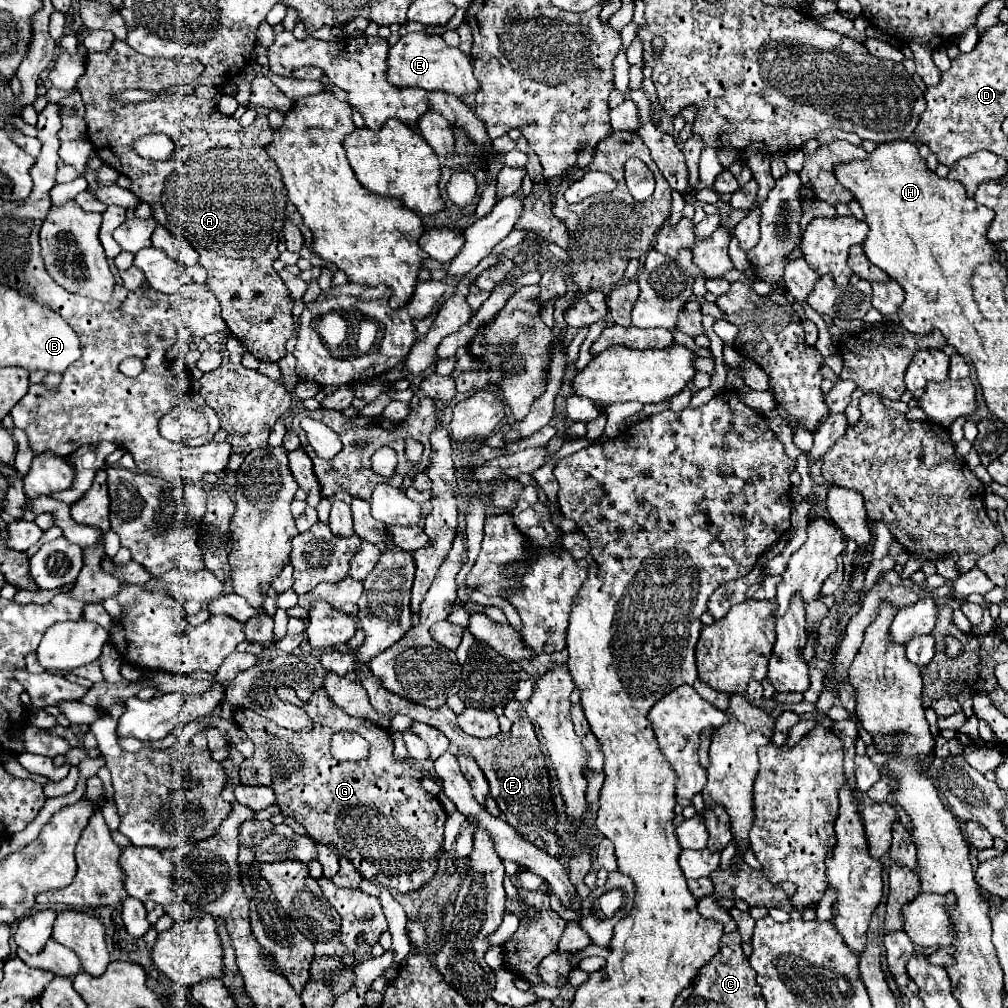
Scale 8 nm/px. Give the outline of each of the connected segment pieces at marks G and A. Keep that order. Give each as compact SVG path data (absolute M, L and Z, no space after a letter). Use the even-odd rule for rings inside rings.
M316 690L310 696L310 700L306 702L306 712L314 722L314 730L310 734L296 734L292 730L280 728L276 722L262 718L252 710L234 712L234 722L248 734L248 738L254 744L254 756L244 760L242 764L240 782L270 786L276 796L274 804L282 810L282 814L294 818L310 834L310 838L314 838L320 844L332 846L332 850L338 856L348 858L362 878L384 888L394 888L402 894L422 888L438 870L438 854L442 852L446 824L446 812L440 800L420 786L420 780L424 778L422 772L394 758L394 742L384 728L368 720L344 714L342 708L338 708L334 700L326 694L326 690ZM342 728L366 734L366 740L372 748L368 760L338 762L330 754L330 738L334 732L340 732Z
M114 40L108 52L96 52L88 62L86 74L77 82L86 107L85 121L88 138L94 144L96 154L106 166L112 166L120 174L132 180L132 192L138 194L140 200L148 202L154 218L174 232L176 236L186 238L200 256L200 264L208 270L206 286L220 300L222 318L232 336L236 336L246 350L262 362L278 362L286 356L286 342L292 336L292 300L286 284L272 268L272 262L279 258L276 246L280 242L282 218L286 206L286 188L280 178L280 170L274 160L268 158L266 146L272 142L272 128L268 124L266 114L258 114L254 124L242 126L238 120L222 114L213 100L198 96L160 96L150 92L164 92L170 86L190 84L202 74L204 66L196 60L158 60L144 58L136 50L128 48L126 42ZM150 132L164 132L174 142L174 152L166 162L152 162L140 158L132 150L132 142Z

